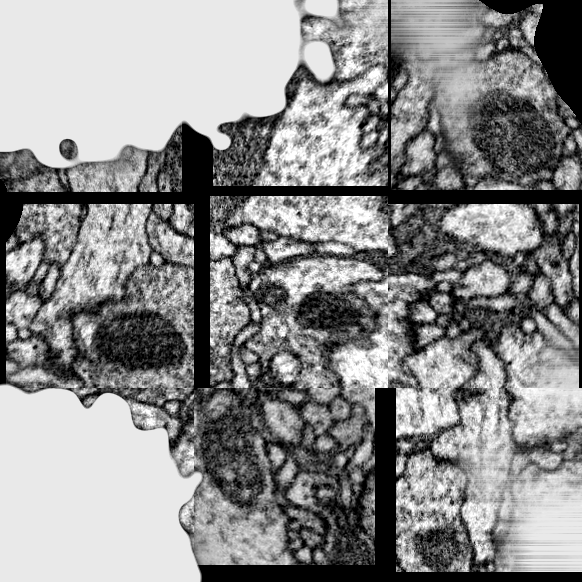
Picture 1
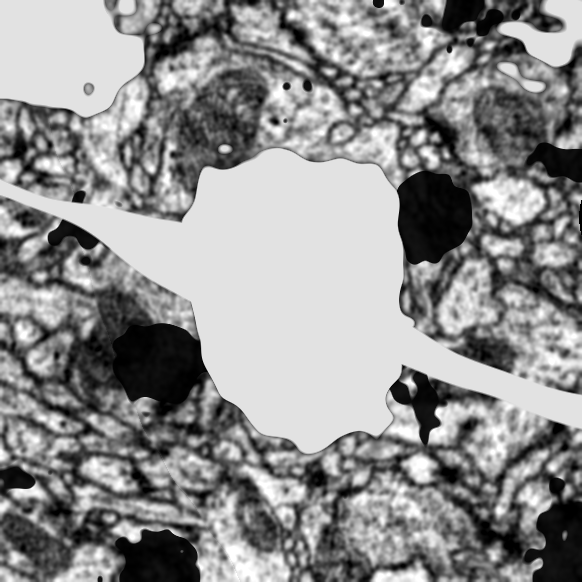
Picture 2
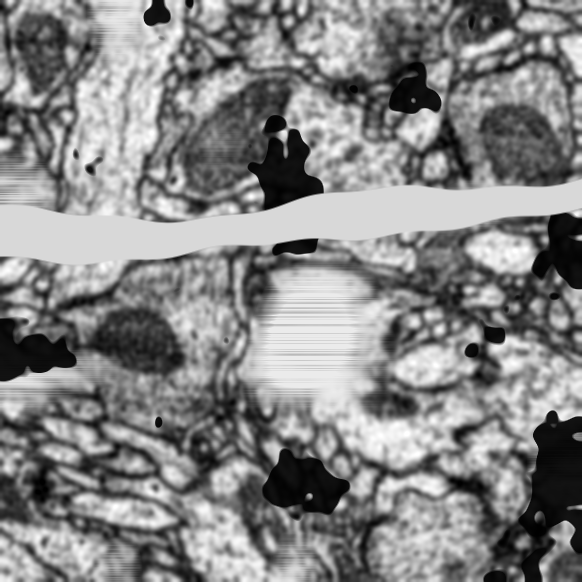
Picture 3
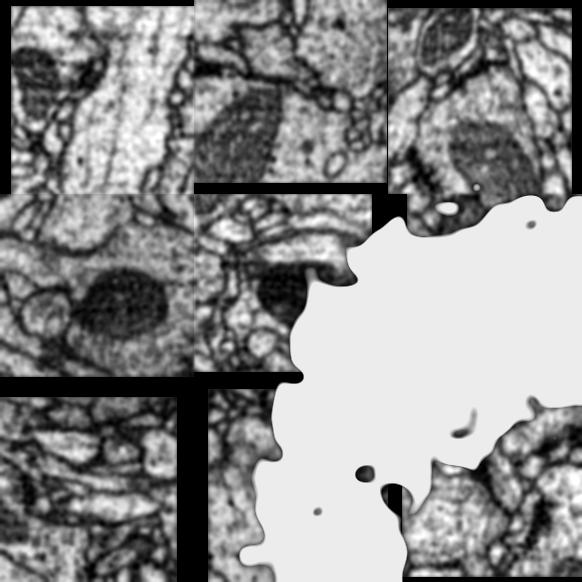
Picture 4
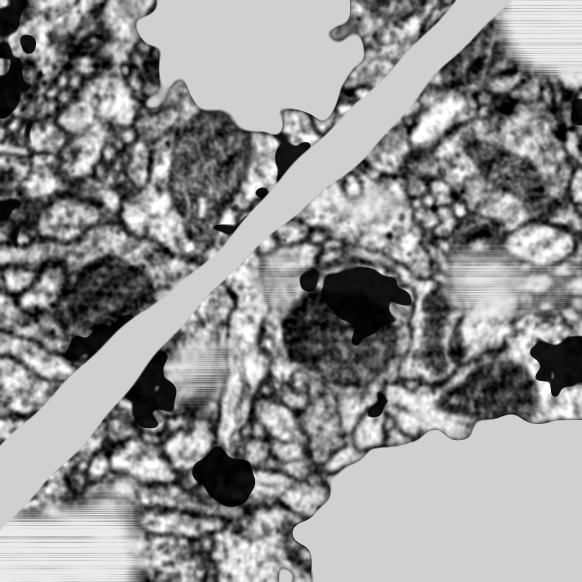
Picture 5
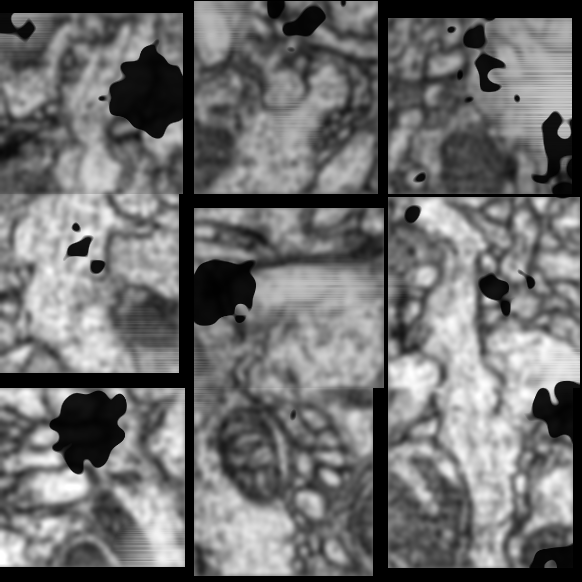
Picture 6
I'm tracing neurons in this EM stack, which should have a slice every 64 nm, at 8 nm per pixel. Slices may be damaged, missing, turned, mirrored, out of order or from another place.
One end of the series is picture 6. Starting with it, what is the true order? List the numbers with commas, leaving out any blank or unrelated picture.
6, 1, 3, 4, 2, 5

